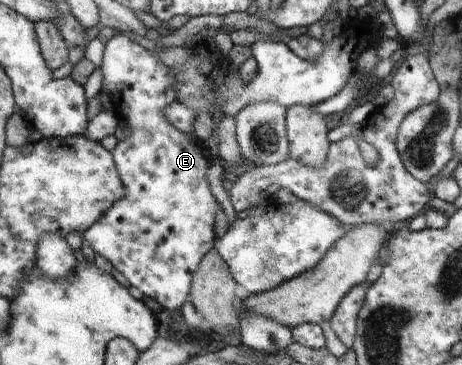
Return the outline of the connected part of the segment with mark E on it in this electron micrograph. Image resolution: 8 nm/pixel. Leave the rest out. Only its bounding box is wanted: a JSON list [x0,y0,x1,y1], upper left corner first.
[83,32,219,312]

